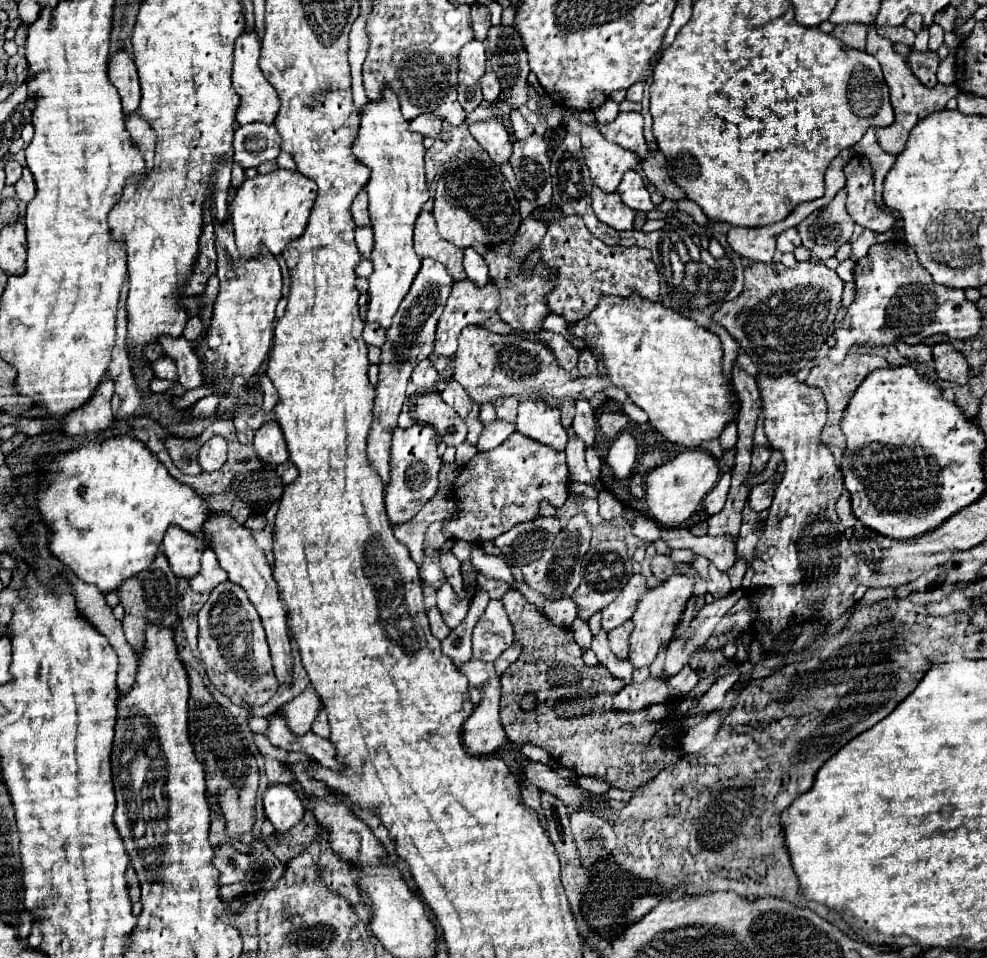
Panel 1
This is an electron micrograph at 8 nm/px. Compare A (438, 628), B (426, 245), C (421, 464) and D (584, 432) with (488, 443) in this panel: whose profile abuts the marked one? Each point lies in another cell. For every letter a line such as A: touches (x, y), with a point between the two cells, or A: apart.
A: apart
B: apart
C: apart
D: apart

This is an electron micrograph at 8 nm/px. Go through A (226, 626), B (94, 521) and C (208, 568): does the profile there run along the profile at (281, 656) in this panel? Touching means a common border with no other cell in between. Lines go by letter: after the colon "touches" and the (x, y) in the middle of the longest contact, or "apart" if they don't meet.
A: touches (262, 625)
B: touches (203, 523)
C: touches (218, 560)

